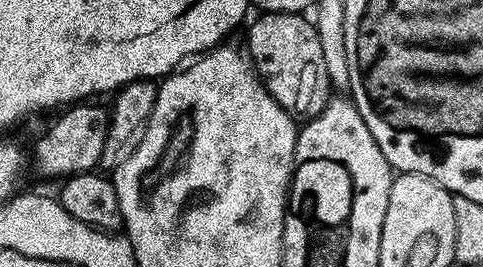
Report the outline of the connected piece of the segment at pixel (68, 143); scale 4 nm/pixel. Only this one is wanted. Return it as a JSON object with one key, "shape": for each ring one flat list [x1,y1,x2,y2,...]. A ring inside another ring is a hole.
{"shape":[[77,102,67,110,61,111,57,116,60,117,41,134,40,141,36,144,37,170,44,176,60,176,59,178,93,171,103,158,103,147,106,146,109,126,109,109,107,107,99,108,96,102]]}

